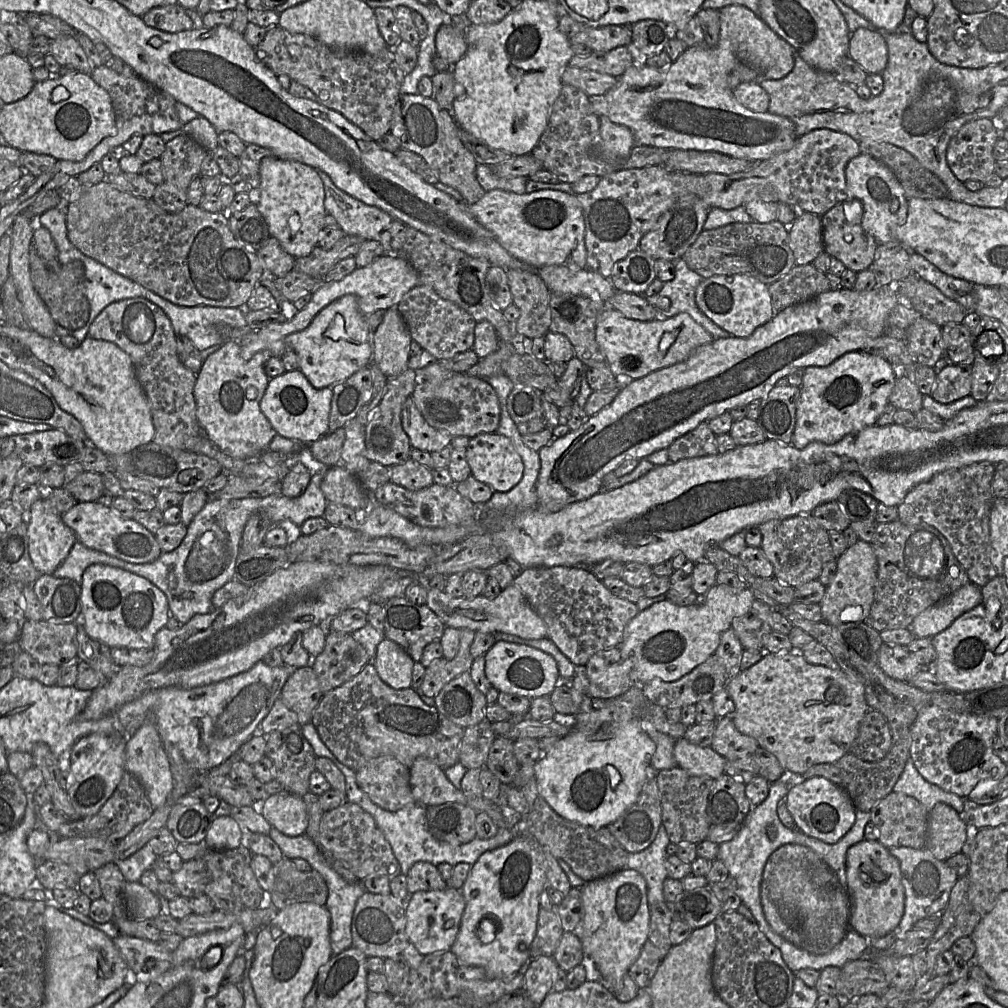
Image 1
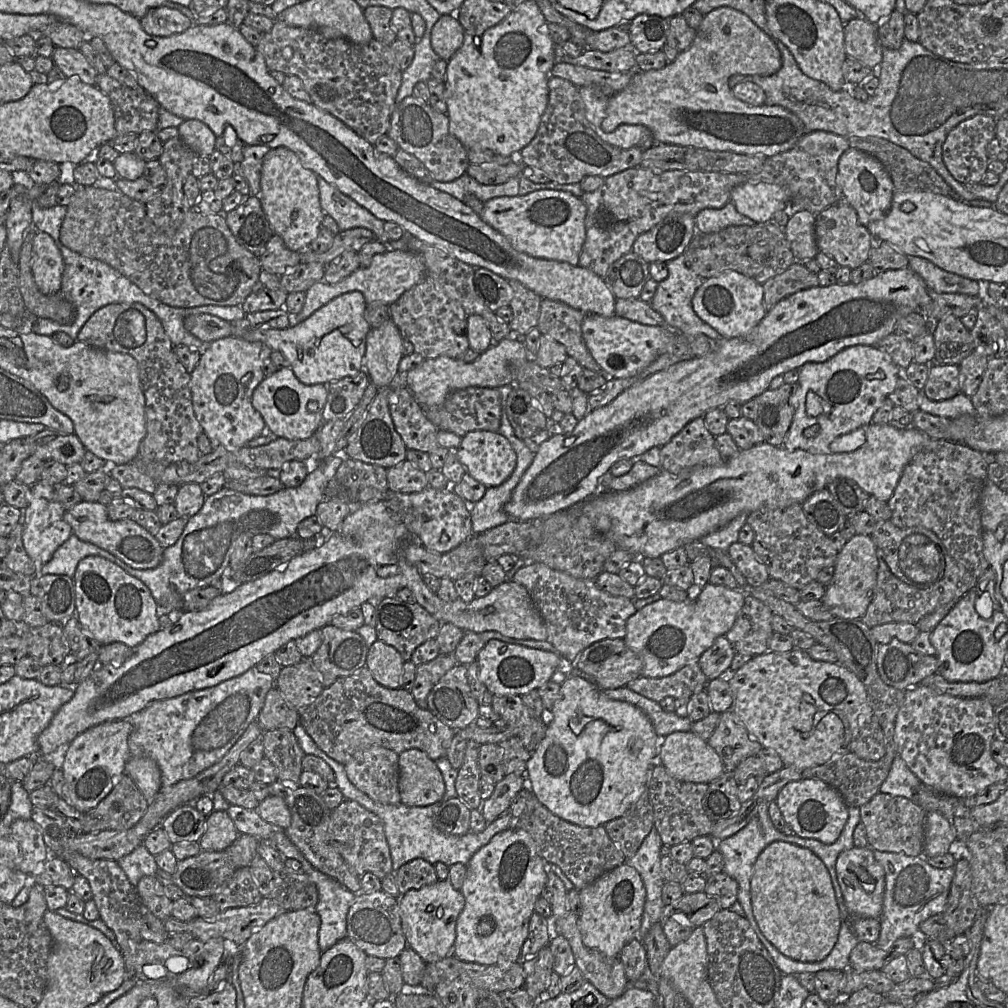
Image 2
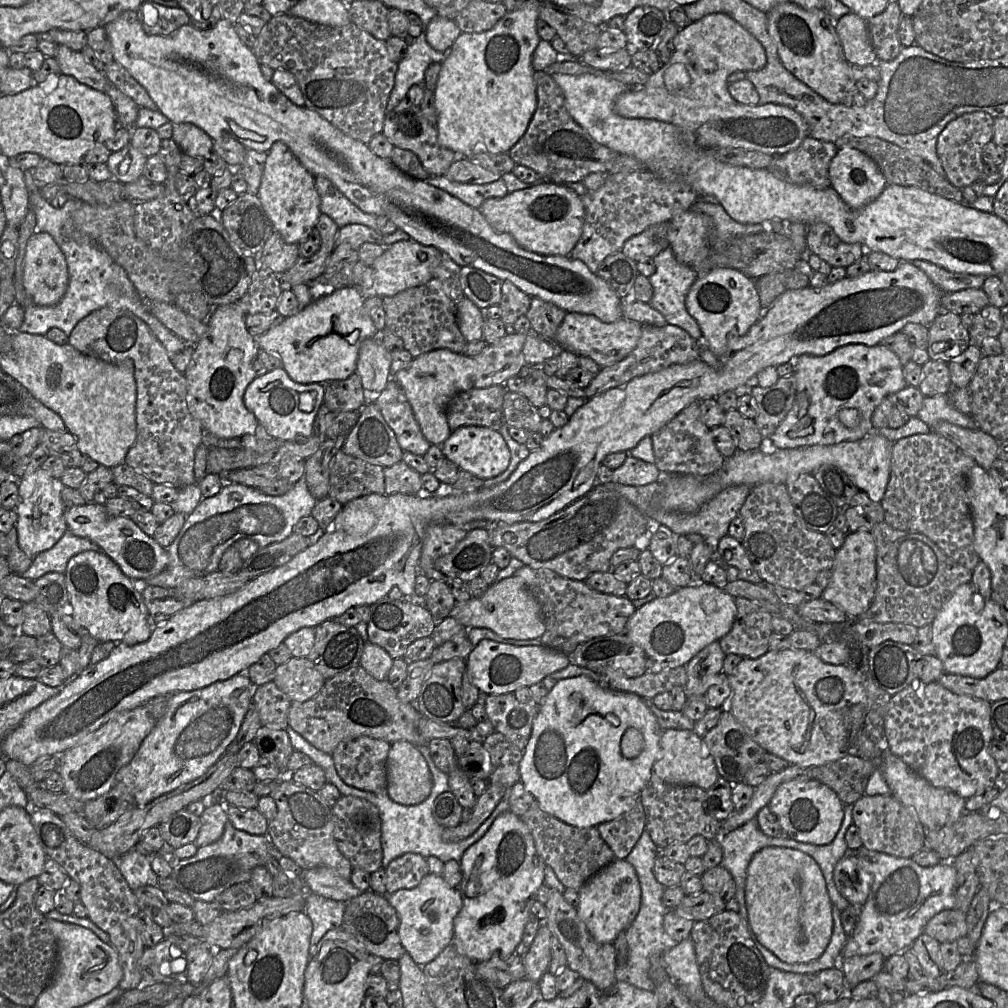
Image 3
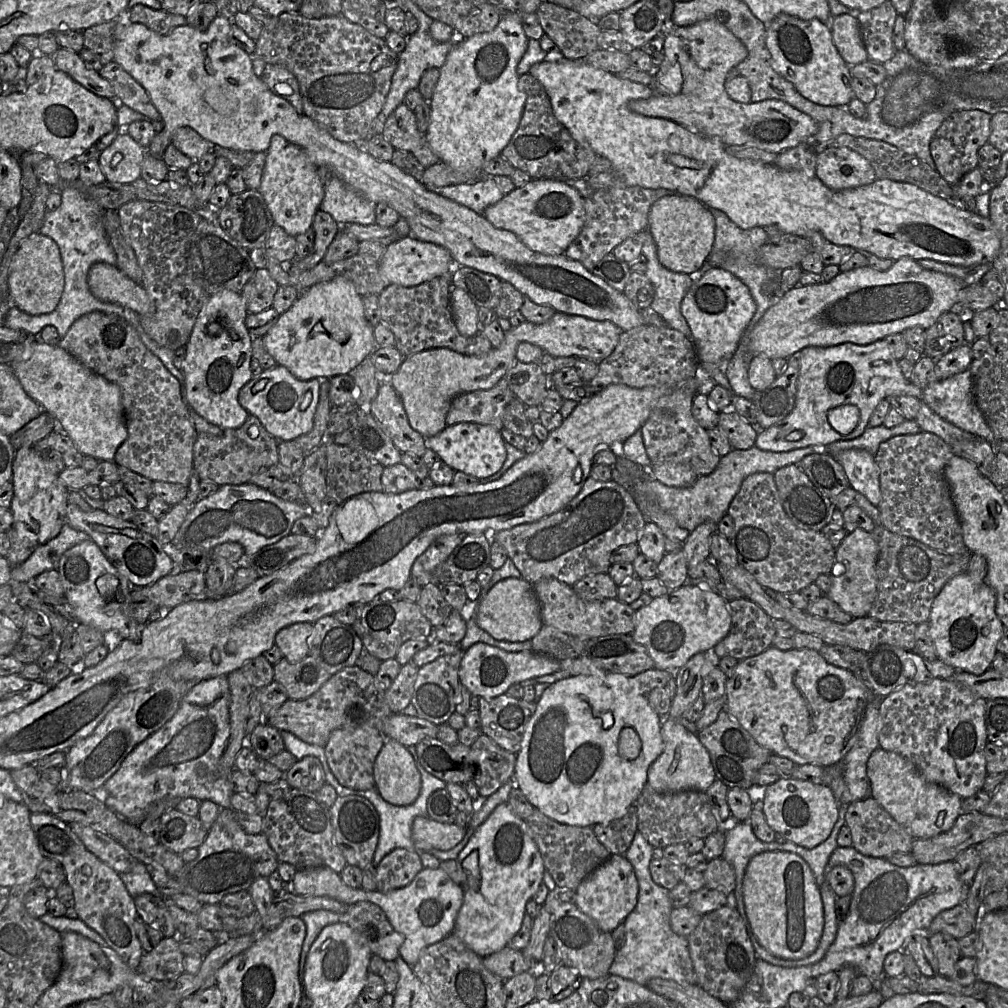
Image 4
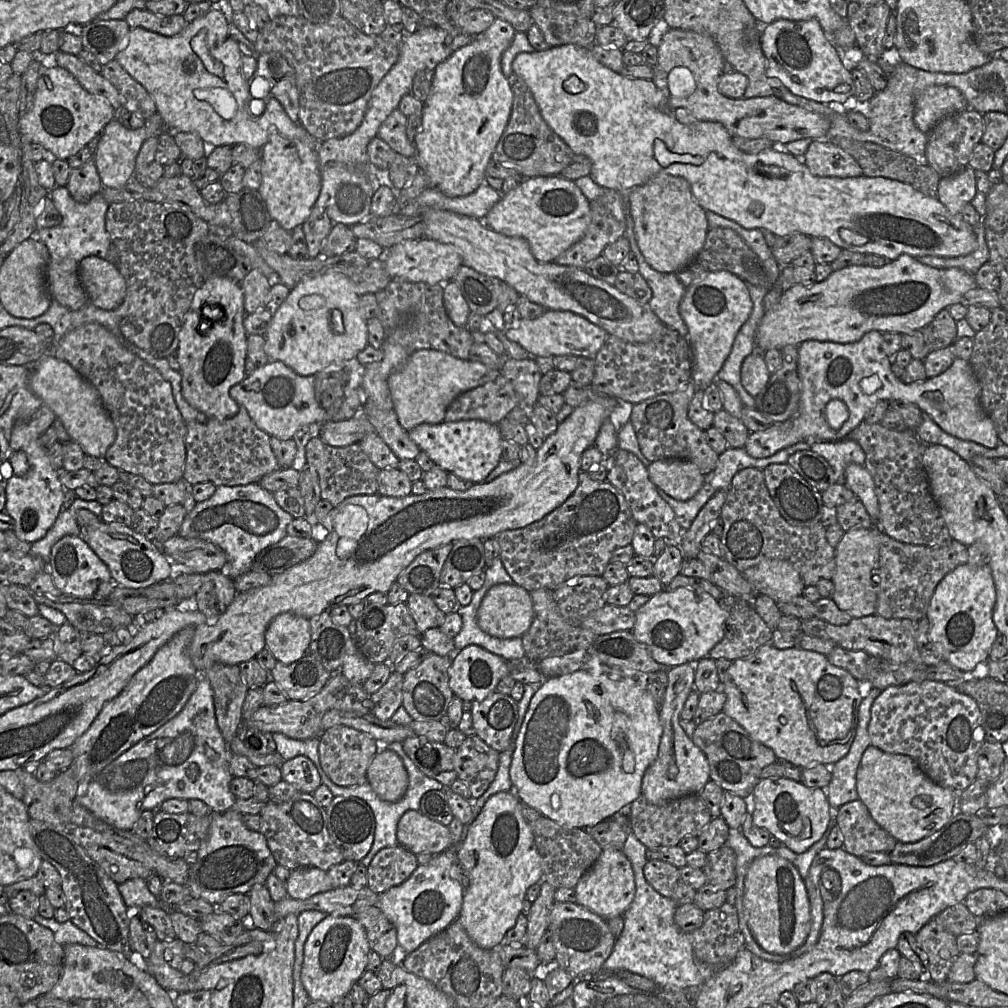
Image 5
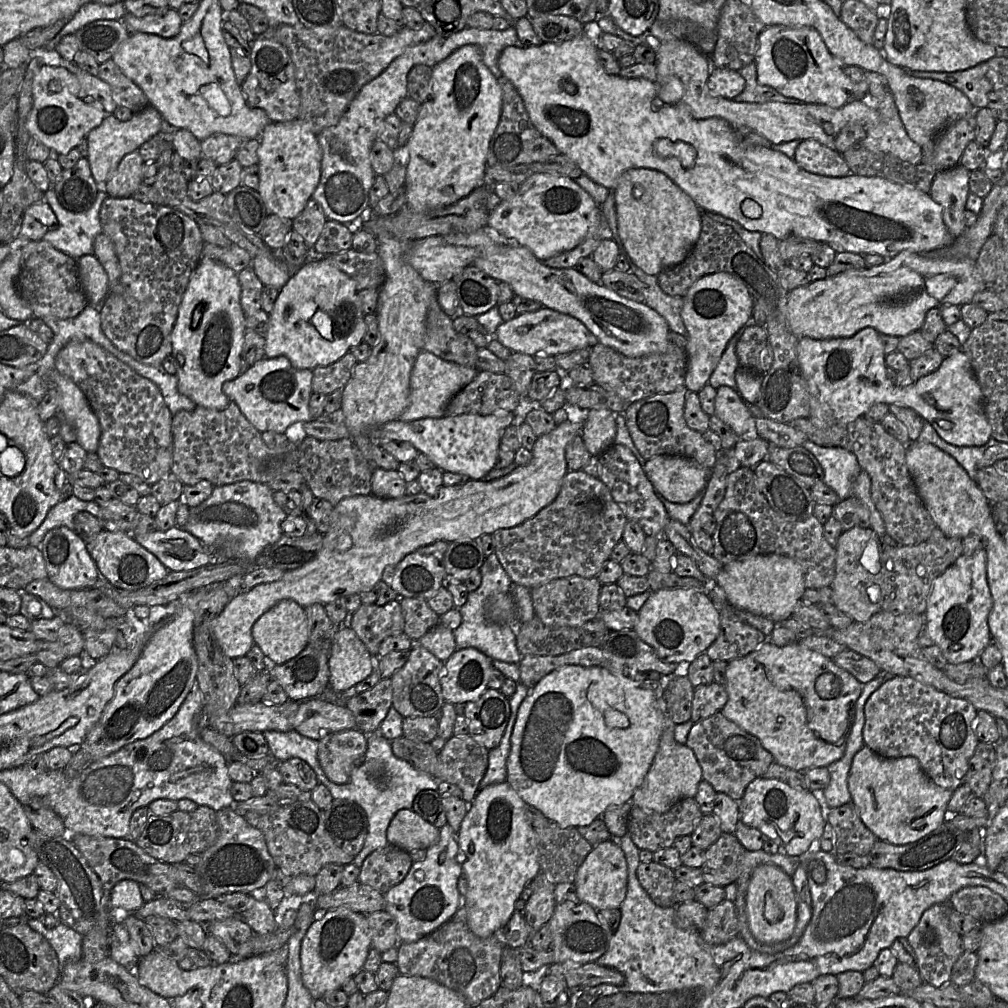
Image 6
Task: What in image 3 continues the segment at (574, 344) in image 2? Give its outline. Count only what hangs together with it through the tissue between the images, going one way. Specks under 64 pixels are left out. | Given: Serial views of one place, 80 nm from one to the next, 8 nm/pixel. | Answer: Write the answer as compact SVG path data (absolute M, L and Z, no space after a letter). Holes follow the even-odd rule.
M532 297L526 317L531 324L531 333L554 342L557 329L566 314L565 310L539 298Z

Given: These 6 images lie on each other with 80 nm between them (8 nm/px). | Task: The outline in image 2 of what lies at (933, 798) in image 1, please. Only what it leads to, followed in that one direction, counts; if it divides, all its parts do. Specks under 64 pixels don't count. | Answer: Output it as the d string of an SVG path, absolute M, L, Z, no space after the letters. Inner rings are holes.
M896 755L887 778L880 786L880 792L914 799L916 792L923 785L905 761Z

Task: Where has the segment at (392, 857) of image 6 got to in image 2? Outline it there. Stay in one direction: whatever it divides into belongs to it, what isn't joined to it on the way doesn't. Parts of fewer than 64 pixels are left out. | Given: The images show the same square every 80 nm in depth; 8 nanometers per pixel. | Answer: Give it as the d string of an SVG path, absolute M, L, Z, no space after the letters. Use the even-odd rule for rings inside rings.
M420 858L402 865L395 872L395 880L400 895L439 881L434 865Z

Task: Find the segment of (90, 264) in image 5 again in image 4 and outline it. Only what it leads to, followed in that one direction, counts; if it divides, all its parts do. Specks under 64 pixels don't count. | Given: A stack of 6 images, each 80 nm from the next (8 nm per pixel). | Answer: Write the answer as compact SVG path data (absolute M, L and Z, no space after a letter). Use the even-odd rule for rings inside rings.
M94 263L89 269L87 281L93 296L102 302L130 308L140 316L155 313L155 304L146 290L128 278L116 265Z

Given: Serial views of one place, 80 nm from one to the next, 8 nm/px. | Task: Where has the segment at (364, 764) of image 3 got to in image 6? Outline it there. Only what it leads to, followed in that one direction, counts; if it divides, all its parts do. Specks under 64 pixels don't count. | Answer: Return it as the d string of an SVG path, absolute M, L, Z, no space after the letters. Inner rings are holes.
M359 729L329 733L319 740L318 760L330 781L345 784L367 750L367 735Z

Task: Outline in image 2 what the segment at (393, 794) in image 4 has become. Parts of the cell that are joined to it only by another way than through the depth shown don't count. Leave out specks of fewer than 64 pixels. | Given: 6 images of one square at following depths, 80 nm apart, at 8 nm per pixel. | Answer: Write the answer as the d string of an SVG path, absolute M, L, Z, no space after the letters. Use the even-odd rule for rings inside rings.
M418 749L399 754L399 792L401 803L425 807L444 799L445 783L435 762Z

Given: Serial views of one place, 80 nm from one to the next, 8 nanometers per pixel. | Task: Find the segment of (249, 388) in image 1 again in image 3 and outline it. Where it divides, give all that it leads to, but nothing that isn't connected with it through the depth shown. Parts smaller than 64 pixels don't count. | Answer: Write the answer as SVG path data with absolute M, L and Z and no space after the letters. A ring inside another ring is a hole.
M238 303L213 309L207 321L208 331L194 346L191 361L184 372L189 412L202 429L218 438L239 438L253 433L259 424L243 402L247 386L257 378L253 361L260 349L246 327L245 316Z

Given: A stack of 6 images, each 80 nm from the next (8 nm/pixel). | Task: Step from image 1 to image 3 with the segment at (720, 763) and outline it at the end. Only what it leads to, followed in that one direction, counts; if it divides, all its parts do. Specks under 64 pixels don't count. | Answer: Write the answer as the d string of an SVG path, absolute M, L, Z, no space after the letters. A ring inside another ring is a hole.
M663 730L660 739L660 758L654 763L652 772L670 785L693 785L704 790L711 788L719 774L703 738L693 730Z

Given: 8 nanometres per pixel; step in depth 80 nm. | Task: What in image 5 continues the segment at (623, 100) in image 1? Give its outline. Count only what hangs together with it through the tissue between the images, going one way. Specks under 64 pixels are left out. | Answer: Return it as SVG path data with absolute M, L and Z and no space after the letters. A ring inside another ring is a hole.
M669 29L663 35L658 47L658 62L654 67L652 82L666 95L671 110L687 109L697 120L719 122L732 136L748 139L767 138L778 148L796 140L822 139L830 128L830 122L824 116L810 112L800 106L787 103L776 97L754 97L733 99L724 96L718 90L719 77L724 73L725 59L715 40L707 34L690 30Z

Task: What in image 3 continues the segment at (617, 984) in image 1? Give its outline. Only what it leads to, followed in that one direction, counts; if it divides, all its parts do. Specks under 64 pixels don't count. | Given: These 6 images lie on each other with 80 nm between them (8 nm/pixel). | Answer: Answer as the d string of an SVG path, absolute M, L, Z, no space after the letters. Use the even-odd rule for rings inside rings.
M615 858L581 887L578 896L578 916L586 925L592 937L598 943L613 943L618 934L621 931L626 931L636 918L641 903L641 887L634 867L625 859Z

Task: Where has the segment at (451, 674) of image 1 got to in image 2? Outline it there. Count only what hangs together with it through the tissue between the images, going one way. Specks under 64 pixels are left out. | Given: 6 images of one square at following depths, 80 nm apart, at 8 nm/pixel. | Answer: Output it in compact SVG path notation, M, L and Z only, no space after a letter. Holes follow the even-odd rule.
M439 654L430 662L417 666L416 676L409 691L419 707L427 709L425 700L432 688L448 670L458 664L453 654Z

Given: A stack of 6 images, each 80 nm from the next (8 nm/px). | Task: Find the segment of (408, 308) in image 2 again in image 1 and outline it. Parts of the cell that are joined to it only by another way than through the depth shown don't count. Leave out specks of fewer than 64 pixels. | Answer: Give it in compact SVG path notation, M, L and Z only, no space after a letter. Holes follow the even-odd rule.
M418 285L406 293L397 310L402 316L413 341L428 351L437 361L453 359L460 353L473 349L474 318L451 301L440 297L431 287Z

